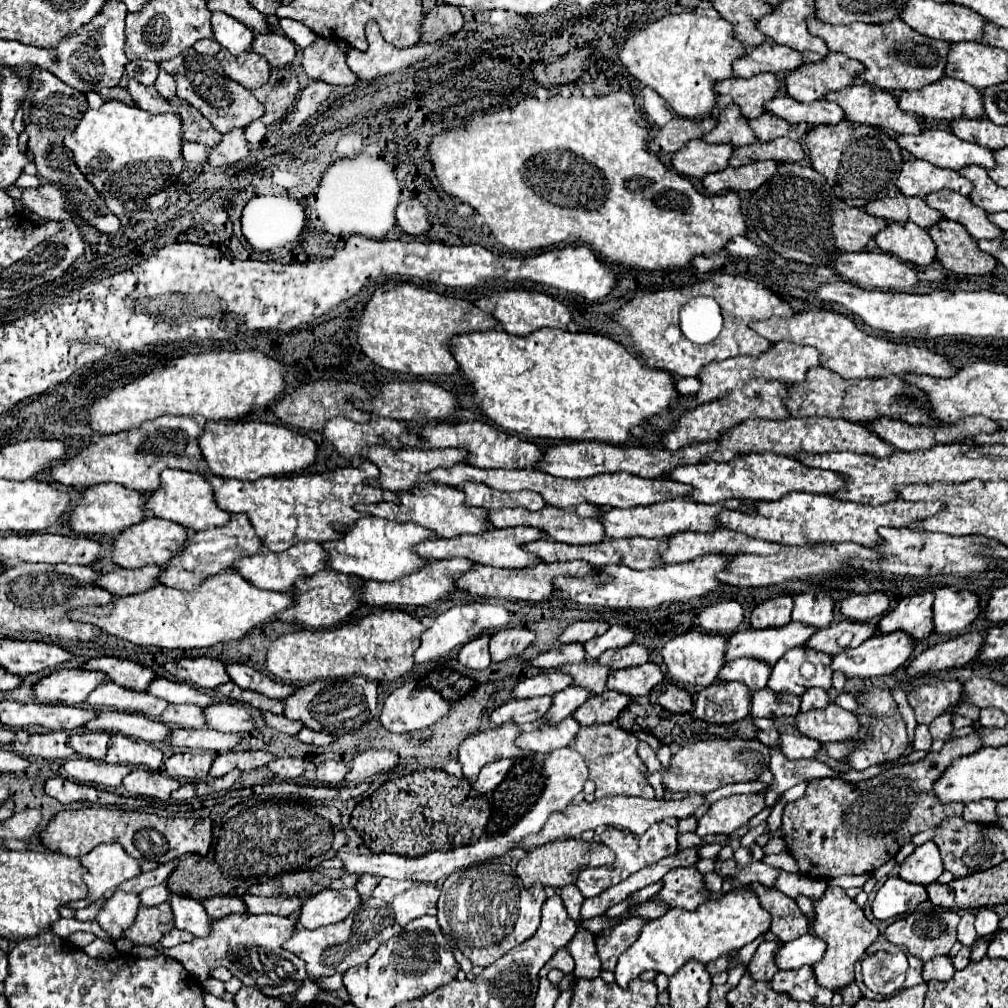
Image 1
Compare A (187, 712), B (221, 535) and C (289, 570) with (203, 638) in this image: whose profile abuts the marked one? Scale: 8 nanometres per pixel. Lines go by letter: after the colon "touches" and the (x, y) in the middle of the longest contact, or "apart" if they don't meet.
A: apart
B: touches (194, 589)
C: touches (258, 586)

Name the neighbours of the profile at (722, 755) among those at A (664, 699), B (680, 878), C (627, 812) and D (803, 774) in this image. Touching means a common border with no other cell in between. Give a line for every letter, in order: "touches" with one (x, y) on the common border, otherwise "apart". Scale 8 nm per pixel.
A: apart
B: apart
C: touches (695, 792)
D: touches (770, 758)

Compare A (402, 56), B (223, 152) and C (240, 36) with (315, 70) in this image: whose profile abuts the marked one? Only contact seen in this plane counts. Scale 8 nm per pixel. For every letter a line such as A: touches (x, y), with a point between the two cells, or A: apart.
A: touches (350, 67)
B: apart
C: apart

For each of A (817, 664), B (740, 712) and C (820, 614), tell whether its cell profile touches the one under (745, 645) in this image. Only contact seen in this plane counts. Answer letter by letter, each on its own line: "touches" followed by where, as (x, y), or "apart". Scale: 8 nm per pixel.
A: touches (786, 652)
B: apart
C: touches (804, 624)

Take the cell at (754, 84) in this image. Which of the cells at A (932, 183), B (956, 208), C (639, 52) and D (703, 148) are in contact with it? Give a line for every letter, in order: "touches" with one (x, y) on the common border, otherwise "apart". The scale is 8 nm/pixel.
A: apart
B: apart
C: touches (721, 82)
D: apart

